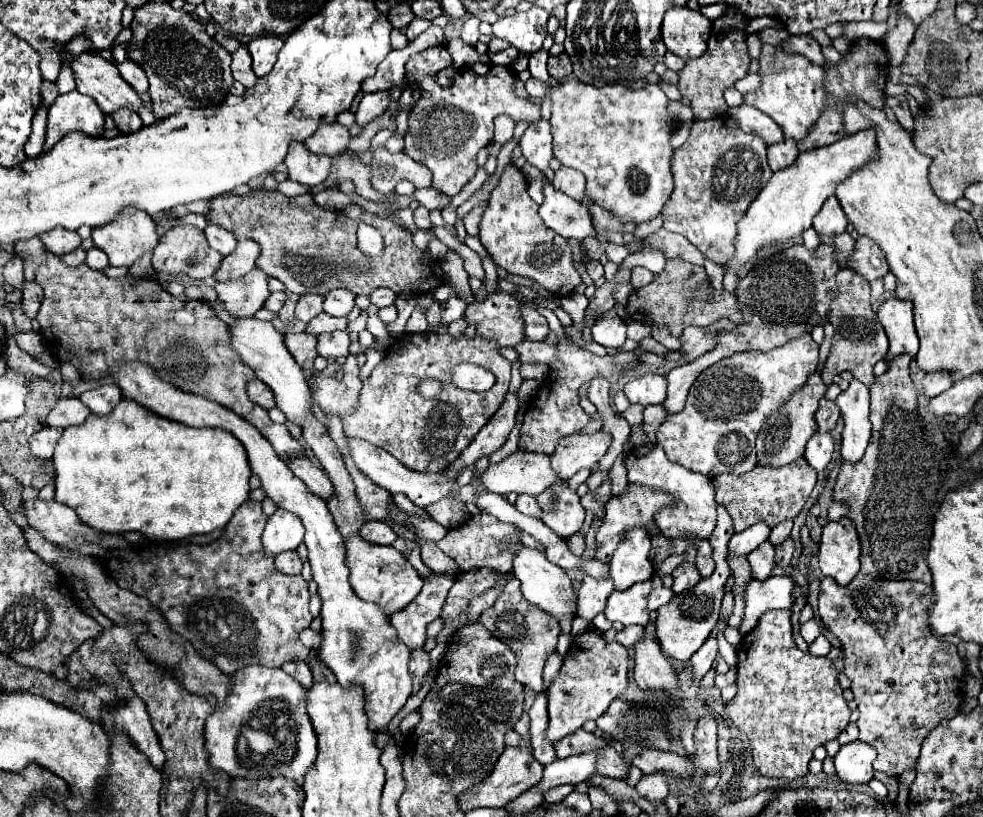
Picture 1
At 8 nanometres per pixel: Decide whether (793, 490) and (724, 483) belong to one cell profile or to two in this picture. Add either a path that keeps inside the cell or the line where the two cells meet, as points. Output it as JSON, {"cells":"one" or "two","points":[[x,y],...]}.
{"cells":"one","points":[[788,493],[761,493]]}

